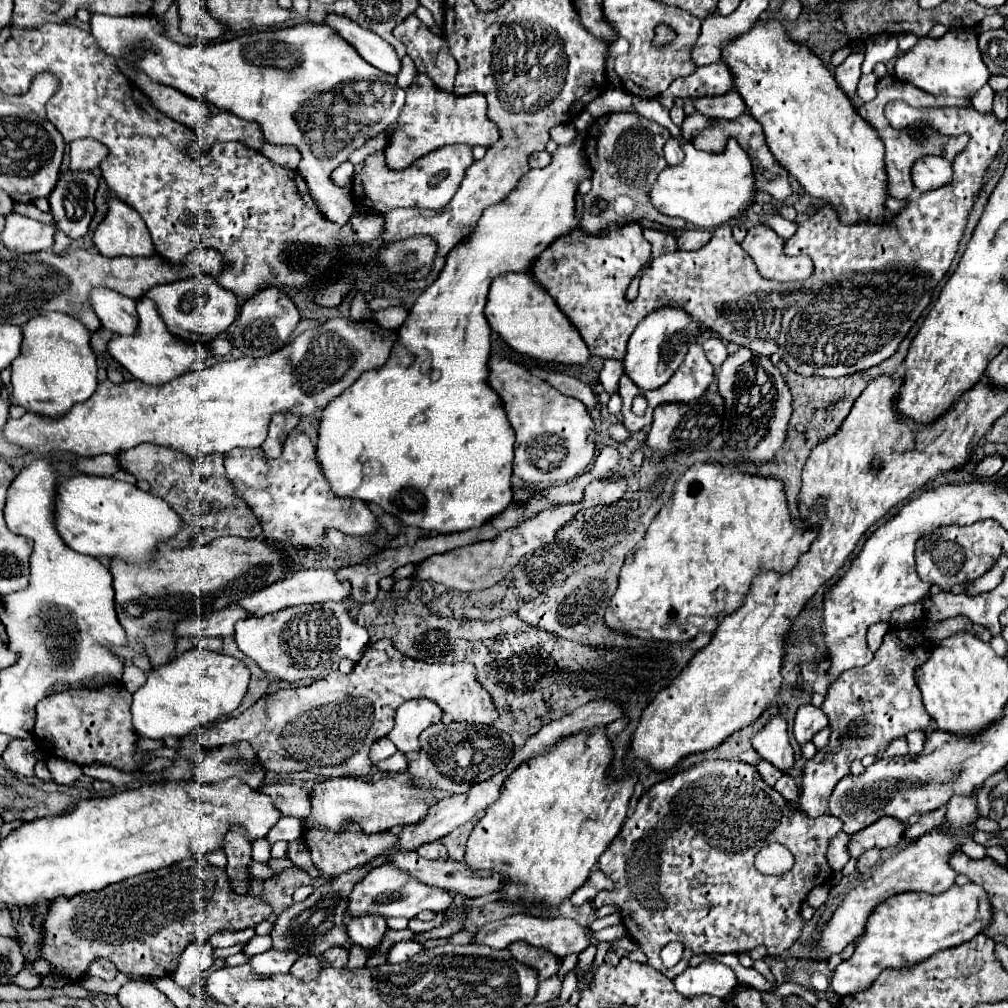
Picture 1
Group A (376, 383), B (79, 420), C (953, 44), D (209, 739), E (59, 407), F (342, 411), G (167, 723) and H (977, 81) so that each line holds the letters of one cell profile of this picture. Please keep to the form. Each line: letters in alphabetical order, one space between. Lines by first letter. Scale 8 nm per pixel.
A F
B
C H
D
E
G

